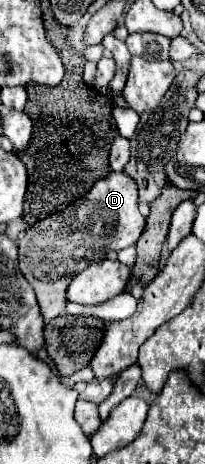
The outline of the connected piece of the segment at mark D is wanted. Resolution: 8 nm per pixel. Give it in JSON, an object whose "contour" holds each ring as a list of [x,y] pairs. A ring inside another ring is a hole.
{"contour":[[[108,172],[108,178],[96,180],[90,192],[68,206],[68,210],[52,214],[52,218],[40,218],[26,228],[26,236],[18,242],[18,262],[20,272],[36,292],[44,322],[64,312],[68,304],[68,282],[72,282],[80,270],[102,260],[110,248],[122,250],[138,242],[146,220],[138,212],[136,196],[136,184],[130,176],[124,172]]]}

